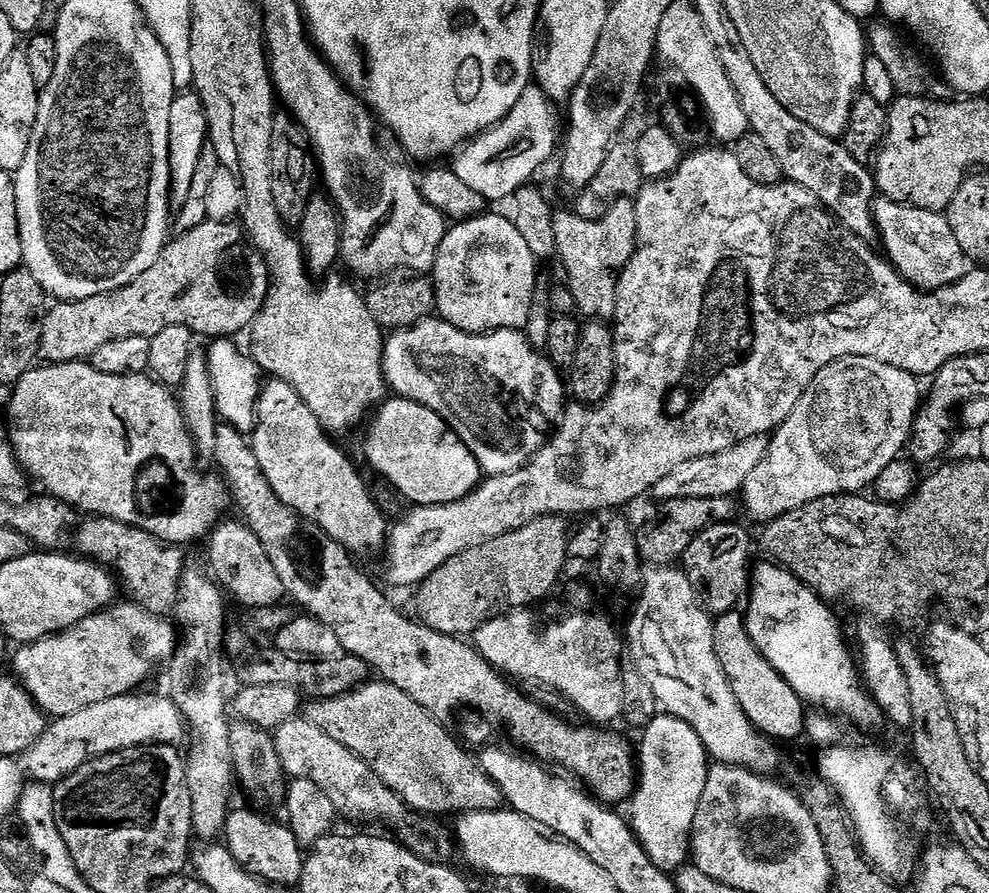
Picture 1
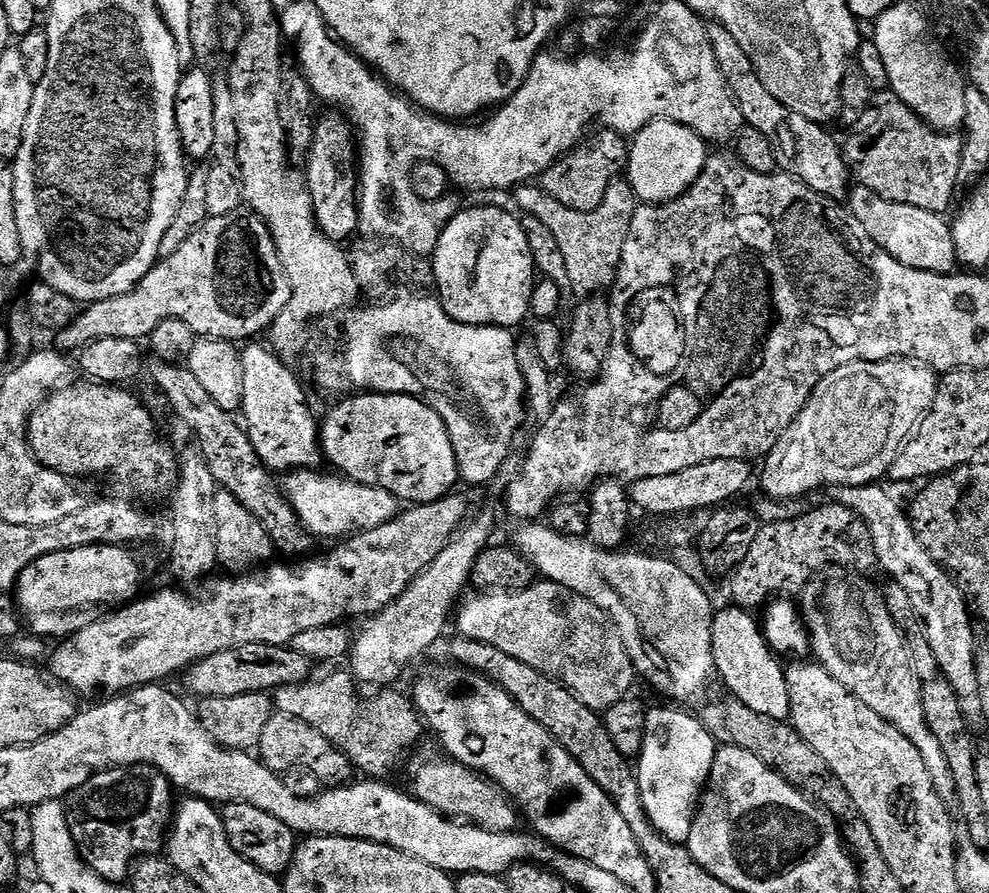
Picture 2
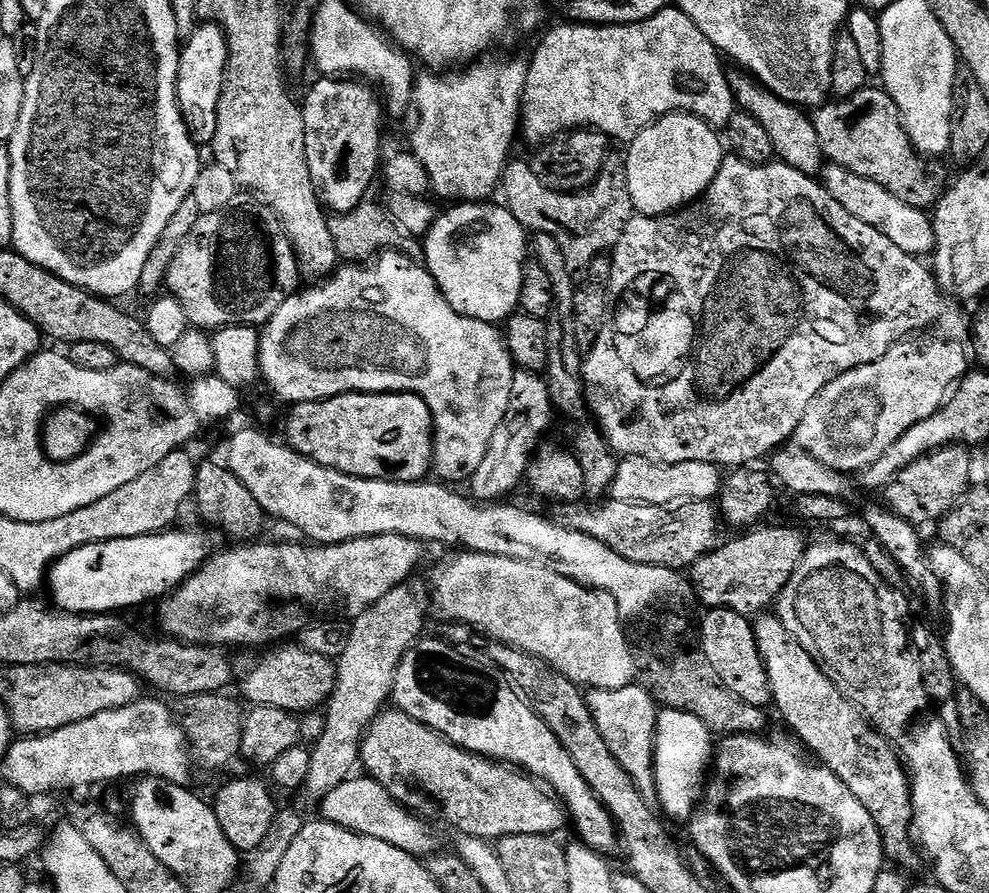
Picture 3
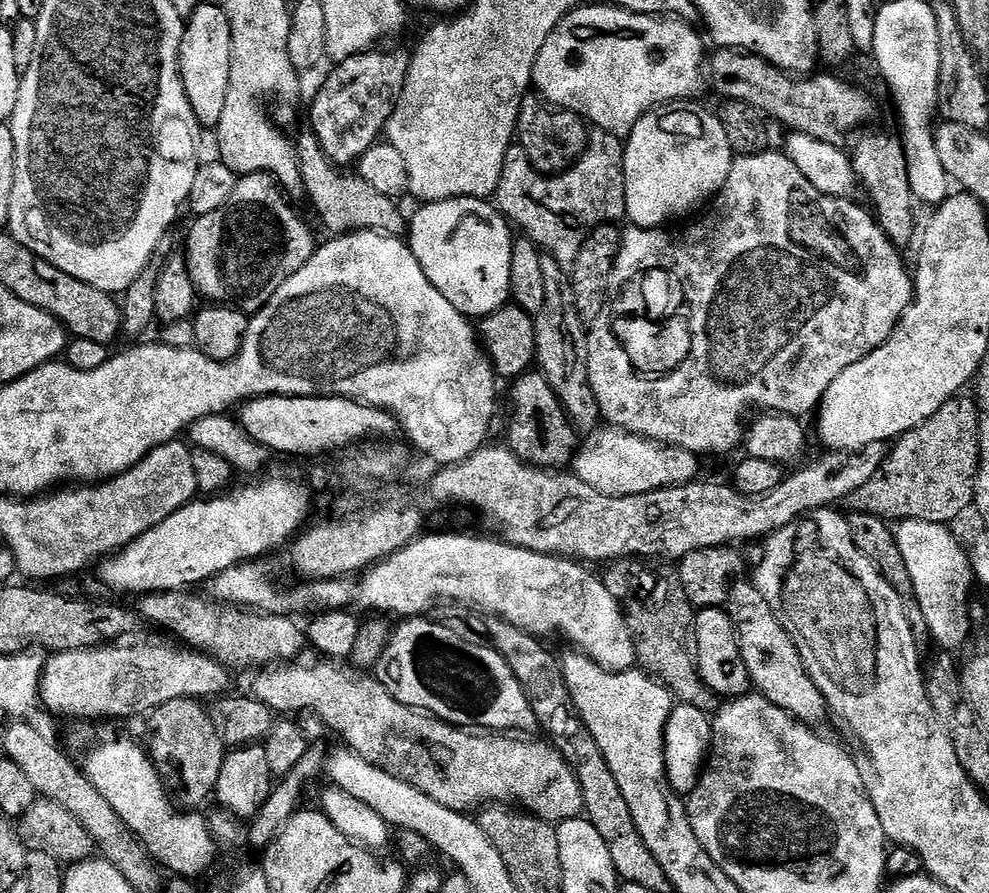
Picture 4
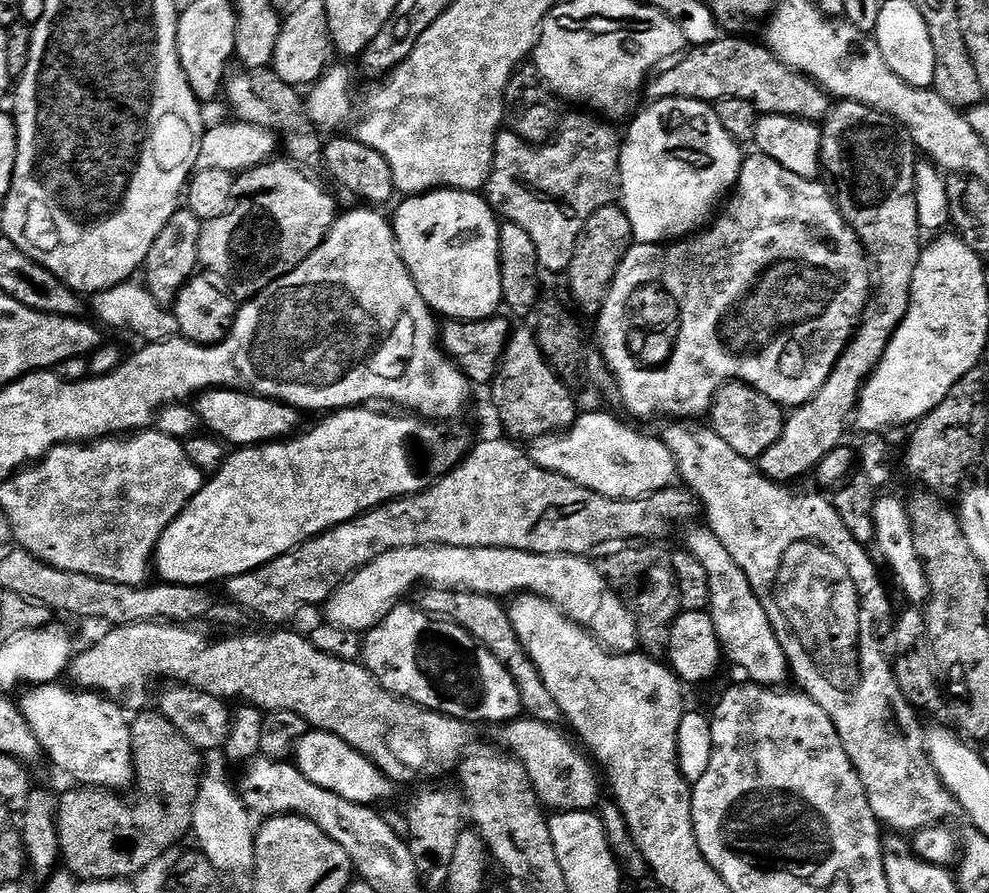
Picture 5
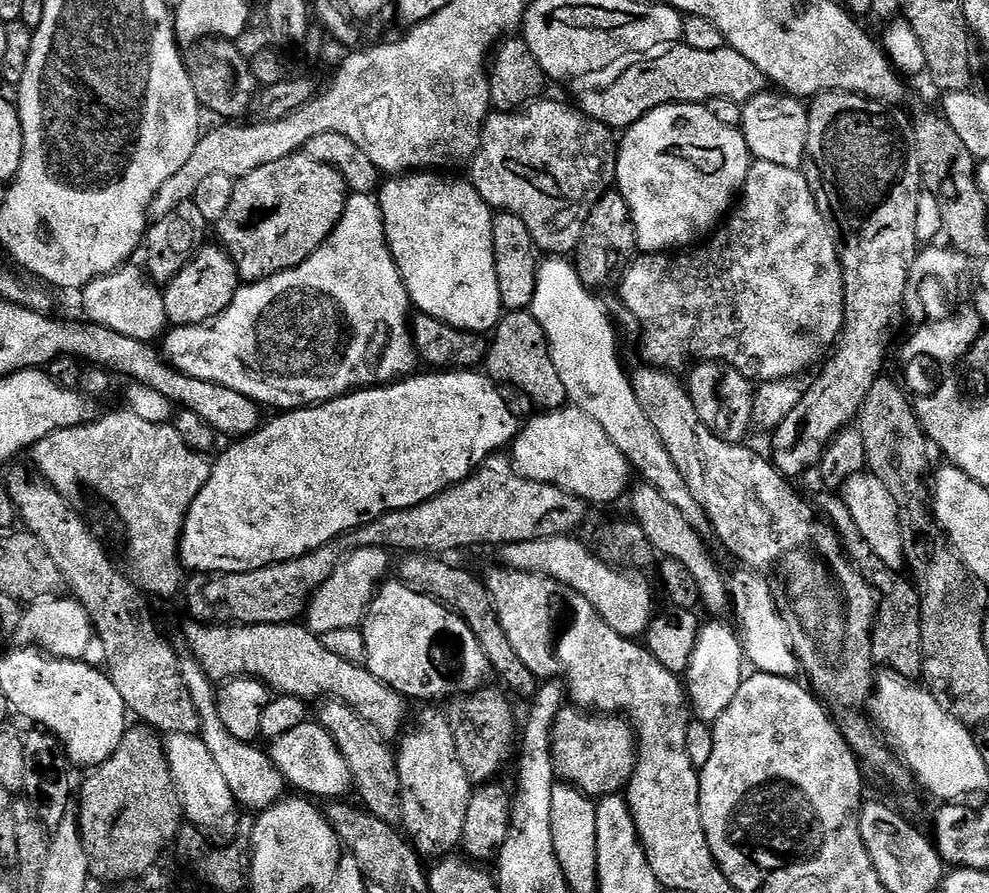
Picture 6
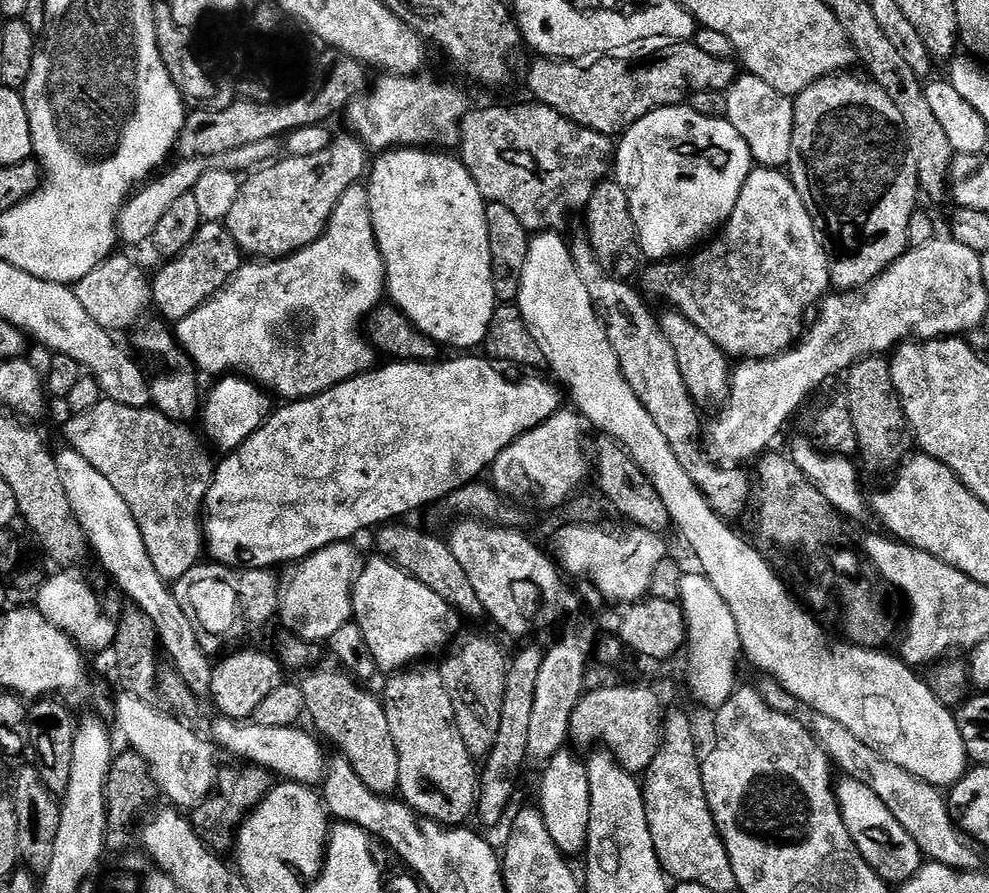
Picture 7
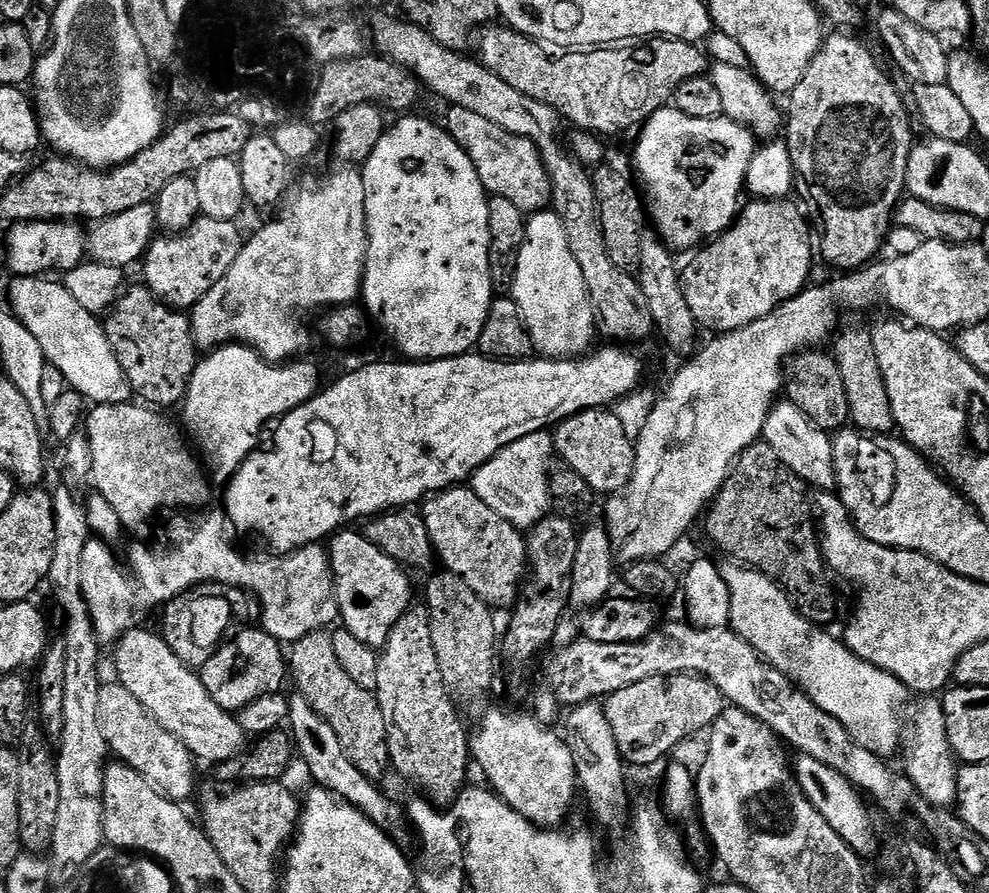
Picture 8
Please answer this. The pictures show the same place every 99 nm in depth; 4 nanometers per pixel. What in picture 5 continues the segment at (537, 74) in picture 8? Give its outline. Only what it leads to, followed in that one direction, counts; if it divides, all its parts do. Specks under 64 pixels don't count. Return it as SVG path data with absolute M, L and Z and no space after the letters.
M728 34L705 48L685 51L673 63L677 63L673 68L665 67L647 81L647 99L668 102L671 96L681 96L684 100L715 102L742 98L742 102L750 102L757 113L765 116L793 116L799 120L823 121L830 111L830 97L819 84L804 73L793 72L786 67L763 43L739 40L736 36L739 35Z

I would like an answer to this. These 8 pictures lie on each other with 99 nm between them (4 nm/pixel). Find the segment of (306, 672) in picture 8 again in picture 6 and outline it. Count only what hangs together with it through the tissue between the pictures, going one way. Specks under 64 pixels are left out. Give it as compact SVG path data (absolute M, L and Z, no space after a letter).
M325 701L318 716L321 727L331 734L353 776L353 787L365 811L379 820L396 824L401 821L401 780L398 778L395 753L351 707L343 701Z

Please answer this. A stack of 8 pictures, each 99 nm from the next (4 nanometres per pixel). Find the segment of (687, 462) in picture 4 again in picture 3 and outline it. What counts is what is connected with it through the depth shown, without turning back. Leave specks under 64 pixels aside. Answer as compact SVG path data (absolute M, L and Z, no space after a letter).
M630 456L619 461L620 469L612 483L611 499L631 504L679 506L698 500L715 501L722 487L722 472L710 462L678 462L659 464L641 456Z

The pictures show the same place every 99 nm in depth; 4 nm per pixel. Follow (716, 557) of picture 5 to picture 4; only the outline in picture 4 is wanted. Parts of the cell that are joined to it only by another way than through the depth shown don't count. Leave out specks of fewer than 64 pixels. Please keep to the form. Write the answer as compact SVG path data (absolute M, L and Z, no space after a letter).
M739 584L728 590L726 611L736 628L736 640L740 643L742 662L748 671L751 687L774 702L774 706L789 712L795 720L809 726L820 726L828 716L828 704L819 686L812 681L811 674L804 669L804 660L796 649L793 633L777 618L774 610L770 610L770 602L762 598L755 584Z

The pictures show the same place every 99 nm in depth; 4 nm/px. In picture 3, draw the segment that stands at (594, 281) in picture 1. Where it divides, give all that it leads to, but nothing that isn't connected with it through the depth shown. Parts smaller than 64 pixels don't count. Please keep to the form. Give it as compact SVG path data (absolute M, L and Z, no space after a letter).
M609 155L604 168L598 174L598 178L588 188L580 192L555 192L546 187L534 174L532 164L513 159L504 170L502 181L503 203L509 212L518 218L518 222L529 233L545 232L554 238L558 238L558 246L562 246L562 254L566 254L566 266L573 274L587 273L588 267L599 256L611 253L616 243L622 238L626 226L632 220L634 209L630 198L630 182L628 181L628 162L623 155Z

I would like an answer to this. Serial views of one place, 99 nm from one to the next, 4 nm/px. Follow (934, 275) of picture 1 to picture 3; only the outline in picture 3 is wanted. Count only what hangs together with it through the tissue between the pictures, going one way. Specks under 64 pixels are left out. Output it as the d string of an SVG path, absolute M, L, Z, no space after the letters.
M829 163L823 169L822 183L834 198L834 202L850 210L854 218L862 218L866 226L874 226L874 230L886 234L886 238L890 238L890 242L894 242L898 250L906 250L906 254L924 258L935 249L936 231L932 225L932 216L925 209L906 206L906 202L894 198L890 190L878 186L878 182L870 182L870 178L862 178L834 163Z

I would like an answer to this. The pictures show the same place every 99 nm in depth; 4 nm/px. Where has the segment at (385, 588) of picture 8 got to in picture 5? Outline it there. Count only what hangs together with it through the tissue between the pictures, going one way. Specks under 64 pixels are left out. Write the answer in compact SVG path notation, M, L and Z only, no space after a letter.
M408 603L397 604L381 624L374 626L363 637L362 663L373 678L402 700L410 700L421 708L429 708L431 712L440 712L443 716L452 716L455 720L471 722L473 725L484 724L489 720L492 724L503 726L509 720L521 719L524 712L522 694L506 666L502 666L502 662L498 662L498 658L494 658L494 654L483 648L464 628L451 624L449 620L435 620L415 603Z

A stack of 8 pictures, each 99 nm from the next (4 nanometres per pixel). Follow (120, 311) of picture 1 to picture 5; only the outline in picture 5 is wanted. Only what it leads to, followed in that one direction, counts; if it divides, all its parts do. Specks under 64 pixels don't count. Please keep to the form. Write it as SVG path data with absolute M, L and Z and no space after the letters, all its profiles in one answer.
M276 158L267 164L260 164L257 168L236 176L232 205L228 207L226 214L203 221L198 242L199 267L209 268L204 270L213 277L221 276L216 278L227 285L237 301L251 300L274 281L281 280L302 262L306 262L306 258L310 258L310 254L314 254L314 250L322 246L332 225L336 223L338 209L335 198L312 176L315 175L309 174L287 158Z

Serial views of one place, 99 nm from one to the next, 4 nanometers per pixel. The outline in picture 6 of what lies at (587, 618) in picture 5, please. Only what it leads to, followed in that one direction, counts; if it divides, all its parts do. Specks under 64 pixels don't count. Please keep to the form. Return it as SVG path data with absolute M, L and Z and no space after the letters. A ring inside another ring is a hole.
M571 535L551 536L530 542L505 544L499 549L500 556L507 567L517 572L538 572L550 576L567 588L573 588L618 634L629 638L640 638L648 631L652 622L652 588L640 576L620 572L619 567L602 561L595 552L589 550L579 539ZM356 548L348 553L330 578L313 594L306 605L306 627L316 636L326 634L326 630L346 630L360 628L368 605L372 603L377 588L389 575L389 553L382 548Z

